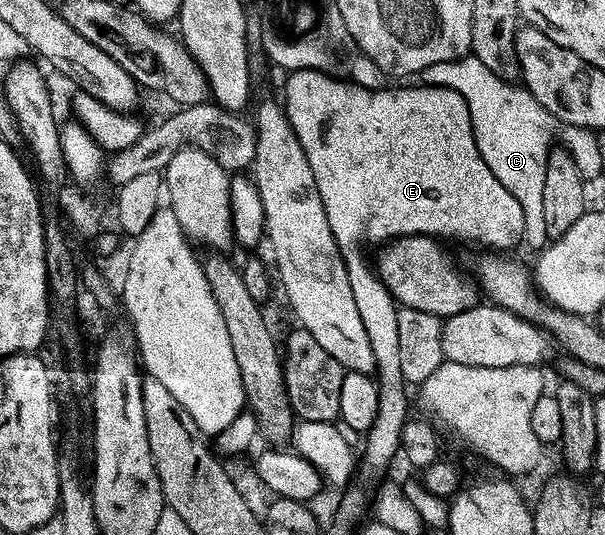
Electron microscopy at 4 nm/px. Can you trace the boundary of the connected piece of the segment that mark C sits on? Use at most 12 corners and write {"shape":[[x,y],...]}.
{"shape":[[474,57],[429,65],[424,87],[465,97],[493,177],[546,247],[545,169],[561,127],[526,87]]}

